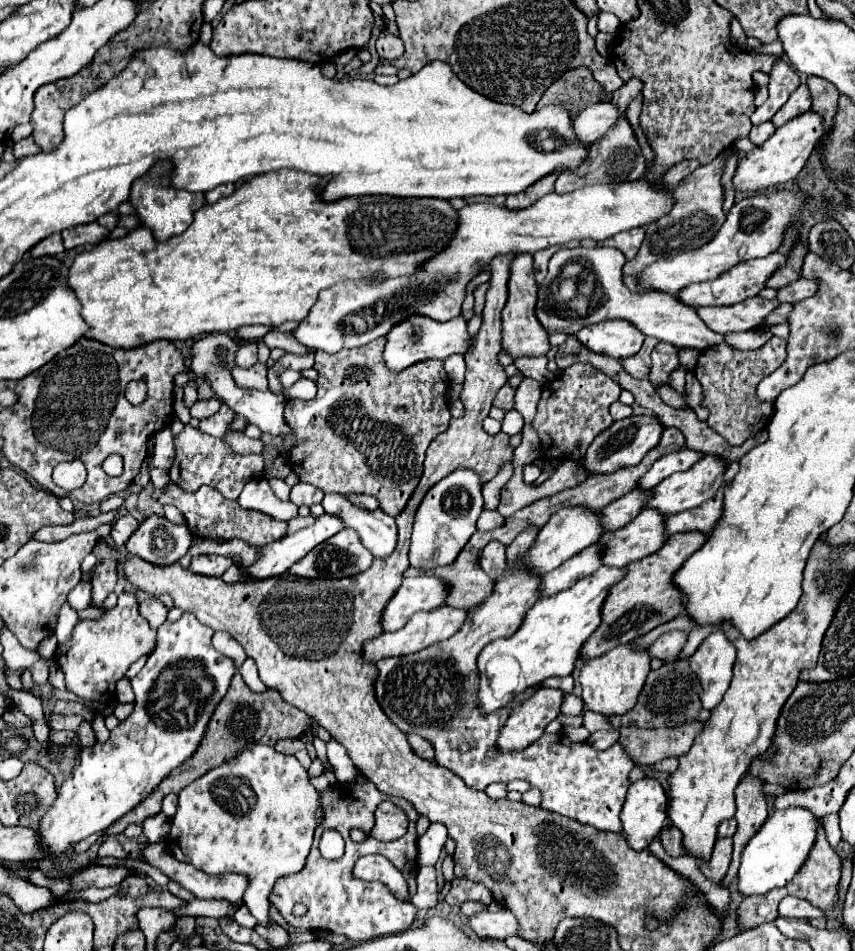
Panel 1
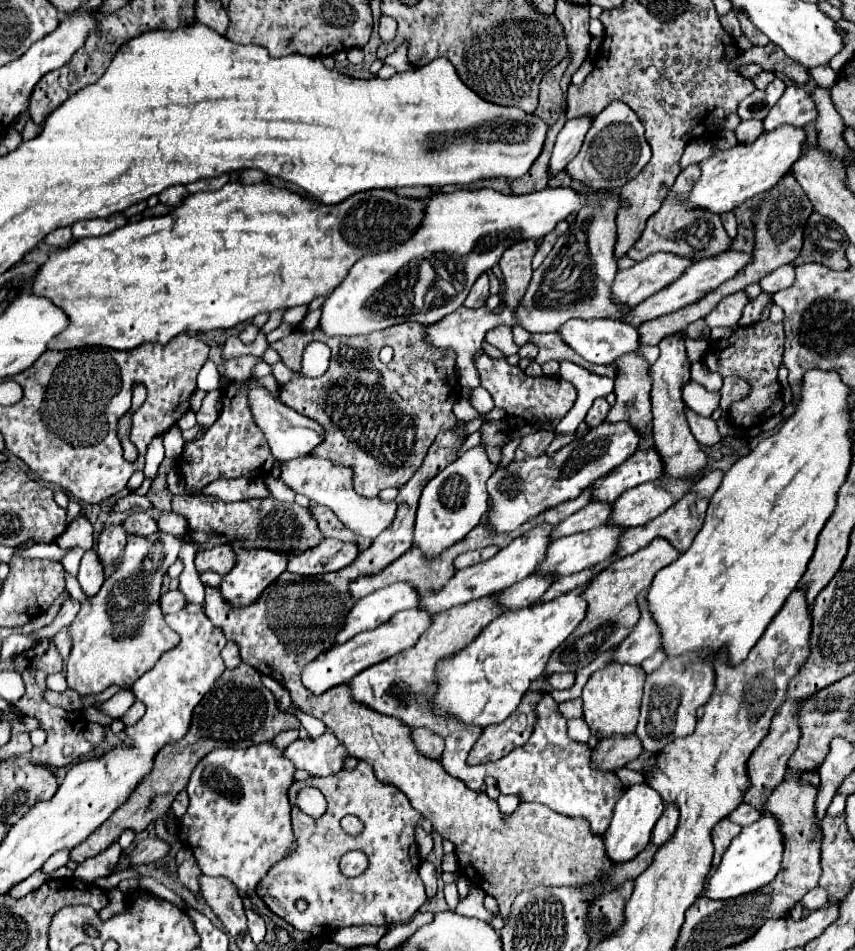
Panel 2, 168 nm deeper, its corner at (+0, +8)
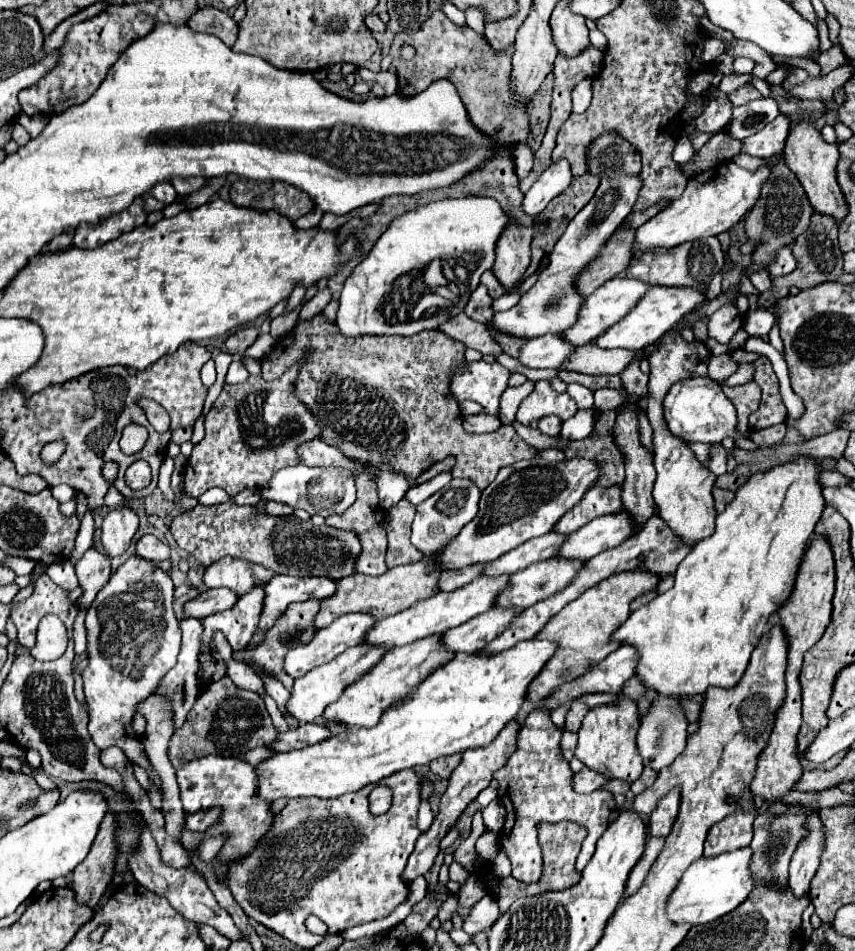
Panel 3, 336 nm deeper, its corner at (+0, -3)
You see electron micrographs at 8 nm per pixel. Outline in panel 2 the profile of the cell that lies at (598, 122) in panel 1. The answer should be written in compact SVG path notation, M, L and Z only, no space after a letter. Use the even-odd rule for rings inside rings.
M595 116L565 122L563 130L557 136L555 148L553 148L553 156L551 156L551 164L549 164L551 176L561 172L575 158L575 154L581 148L581 142L585 140L585 134L591 128L591 120L595 120Z

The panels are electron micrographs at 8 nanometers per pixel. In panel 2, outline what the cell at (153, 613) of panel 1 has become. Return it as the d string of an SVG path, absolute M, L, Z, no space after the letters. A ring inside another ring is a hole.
M173 590L173 592L167 592L159 598L159 606L161 606L161 612L163 614L171 614L171 612L179 612L183 606L185 606L185 598L179 590Z

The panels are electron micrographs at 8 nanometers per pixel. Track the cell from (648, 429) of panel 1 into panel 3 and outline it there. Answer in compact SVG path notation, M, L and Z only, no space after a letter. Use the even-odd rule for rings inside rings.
M539 457L529 461L517 461L503 467L497 479L483 491L479 501L479 515L453 539L451 545L443 547L439 555L433 555L427 571L443 569L455 571L475 563L487 563L517 545L545 535L553 525L579 503L583 493L593 485L599 475L599 465L589 459L567 459L563 463L549 463Z

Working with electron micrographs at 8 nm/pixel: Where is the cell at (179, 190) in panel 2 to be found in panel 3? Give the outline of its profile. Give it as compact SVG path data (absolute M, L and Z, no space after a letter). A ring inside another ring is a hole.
M159 183L159 187L153 187L151 189L151 195L159 201L165 201L165 203L173 203L177 199L175 195L175 189L171 183Z

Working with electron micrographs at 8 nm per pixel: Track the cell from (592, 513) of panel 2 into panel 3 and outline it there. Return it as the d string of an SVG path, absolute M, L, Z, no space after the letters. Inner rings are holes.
M547 533L541 537L535 537L523 545L507 551L503 557L499 557L491 563L485 563L483 575L489 575L489 577L511 575L515 571L529 567L531 563L545 561L555 555L555 551L561 547L563 541L565 541L565 535L559 535L559 533Z

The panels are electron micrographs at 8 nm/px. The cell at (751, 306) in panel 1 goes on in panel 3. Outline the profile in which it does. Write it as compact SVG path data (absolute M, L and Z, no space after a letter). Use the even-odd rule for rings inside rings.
M723 305L709 317L709 337L719 343L729 343L743 325L741 313L733 305Z

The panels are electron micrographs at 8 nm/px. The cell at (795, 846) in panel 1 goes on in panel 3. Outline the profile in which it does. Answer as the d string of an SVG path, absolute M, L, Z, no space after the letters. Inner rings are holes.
M737 849L731 853L723 853L717 857L701 857L697 859L681 877L679 885L671 893L667 901L667 919L675 923L677 927L681 925L705 925L711 923L735 907L739 907L749 893L753 891L753 877L749 871L749 859L751 859L751 849Z

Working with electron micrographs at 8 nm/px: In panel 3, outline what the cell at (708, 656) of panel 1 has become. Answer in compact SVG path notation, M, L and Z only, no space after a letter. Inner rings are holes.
M655 693L653 699L655 699L655 703L653 703L651 711L643 717L639 733L637 733L637 749L639 749L639 755L643 759L643 765L653 769L653 771L659 771L659 769L671 765L683 753L689 723L685 719L685 715L681 713L681 707L679 707L681 701L679 699L665 697L659 693Z

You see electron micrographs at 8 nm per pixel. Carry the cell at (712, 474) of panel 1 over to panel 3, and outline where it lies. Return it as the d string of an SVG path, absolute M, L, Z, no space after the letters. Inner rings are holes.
M627 513L603 515L583 525L579 531L573 531L559 547L557 557L589 561L601 551L621 545L633 535L633 521Z

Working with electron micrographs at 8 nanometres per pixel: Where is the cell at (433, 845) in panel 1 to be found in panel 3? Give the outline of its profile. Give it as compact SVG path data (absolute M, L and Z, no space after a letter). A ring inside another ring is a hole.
M425 799L425 801L421 801L421 807L419 807L419 829L427 831L427 827L431 823L433 823L433 813L431 813L429 799Z

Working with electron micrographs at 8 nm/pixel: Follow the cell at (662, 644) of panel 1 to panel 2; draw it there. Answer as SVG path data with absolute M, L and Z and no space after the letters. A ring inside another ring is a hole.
M647 591L637 595L637 602L641 611L641 620L619 646L615 654L615 662L621 664L641 664L645 658L653 656L659 650L659 628L655 628L655 621L649 611Z

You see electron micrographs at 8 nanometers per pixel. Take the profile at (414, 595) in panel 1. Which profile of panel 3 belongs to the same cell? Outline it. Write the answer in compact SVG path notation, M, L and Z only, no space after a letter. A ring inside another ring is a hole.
M349 613L349 615L343 615L339 619L335 619L329 627L325 629L319 629L313 639L305 645L297 645L293 649L289 649L289 653L285 655L285 673L293 679L297 677L303 677L307 671L311 671L313 667L317 665L323 665L331 659L335 659L339 653L343 653L345 649L349 647L355 647L363 641L365 633L371 629L371 625L375 623L375 619L371 615L363 615L363 613Z

